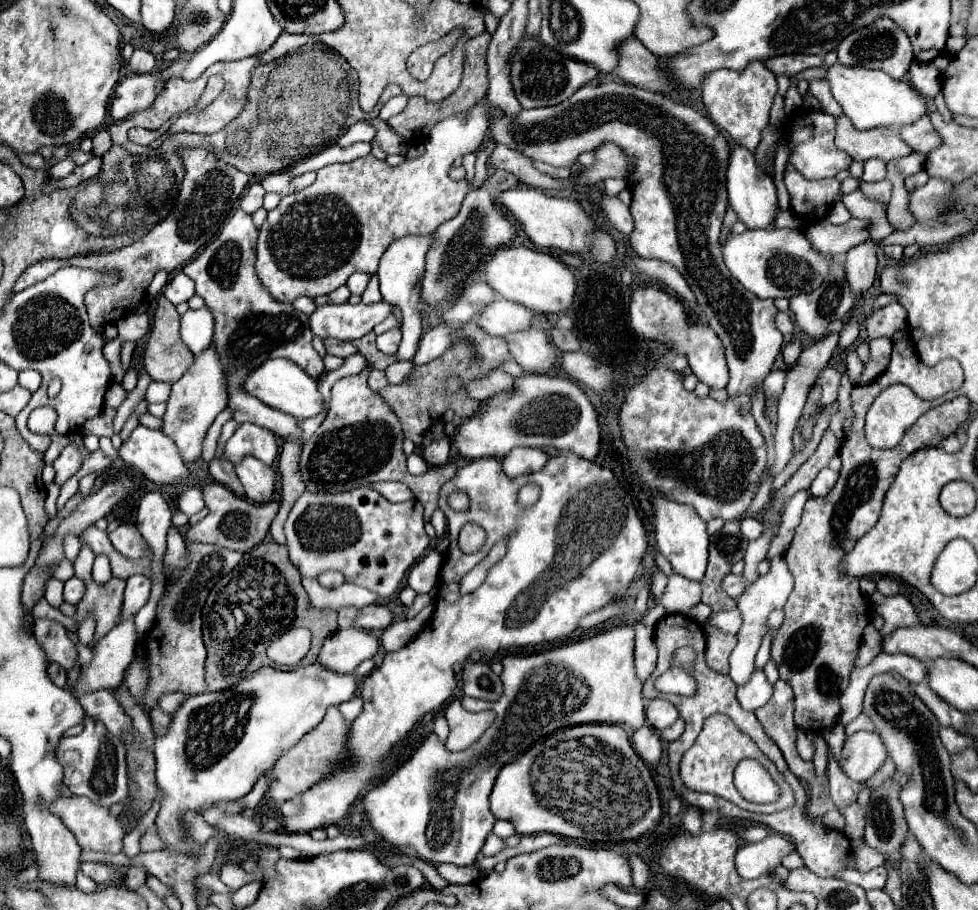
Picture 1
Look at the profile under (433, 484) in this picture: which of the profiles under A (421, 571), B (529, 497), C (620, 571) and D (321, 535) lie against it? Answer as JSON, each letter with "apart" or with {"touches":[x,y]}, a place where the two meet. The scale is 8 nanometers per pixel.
{"A":"apart","B":"apart","C":{"touches":[442,486]},"D":{"touches":[423,509]}}

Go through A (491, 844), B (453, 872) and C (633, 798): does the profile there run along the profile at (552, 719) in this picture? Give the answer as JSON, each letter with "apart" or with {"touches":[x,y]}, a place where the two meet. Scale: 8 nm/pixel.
{"A":{"touches":[483,843]},"B":{"touches":[454,864]},"C":{"touches":[535,743]}}

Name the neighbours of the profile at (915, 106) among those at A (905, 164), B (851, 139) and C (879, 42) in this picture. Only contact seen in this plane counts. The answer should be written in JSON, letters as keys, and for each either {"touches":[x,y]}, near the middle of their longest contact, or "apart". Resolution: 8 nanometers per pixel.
{"A":"apart","B":{"touches":[867,129]},"C":{"touches":[872,68]}}

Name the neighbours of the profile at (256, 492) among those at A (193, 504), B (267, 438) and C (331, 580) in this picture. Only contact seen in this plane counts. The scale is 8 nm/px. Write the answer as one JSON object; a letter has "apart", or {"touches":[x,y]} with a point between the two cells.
{"A":"apart","B":{"touches":[255,457]},"C":"apart"}

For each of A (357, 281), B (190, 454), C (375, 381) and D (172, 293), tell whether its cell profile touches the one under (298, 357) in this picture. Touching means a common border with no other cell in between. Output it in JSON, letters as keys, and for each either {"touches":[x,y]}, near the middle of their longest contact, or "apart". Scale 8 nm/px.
{"A":"apart","B":{"touches":[221,364]},"C":"apart","D":{"touches":[190,279]}}

